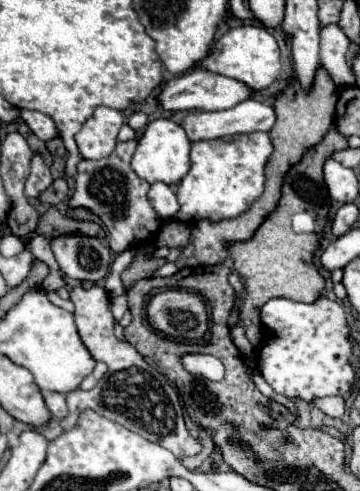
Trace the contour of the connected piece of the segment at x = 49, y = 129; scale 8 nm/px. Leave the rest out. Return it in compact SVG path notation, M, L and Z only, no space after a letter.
M22 109L20 111L22 119L28 123L28 127L34 131L34 135L42 141L48 141L52 139L58 131L56 131L56 125L52 121L52 117L40 113L40 111L28 111L28 109Z

